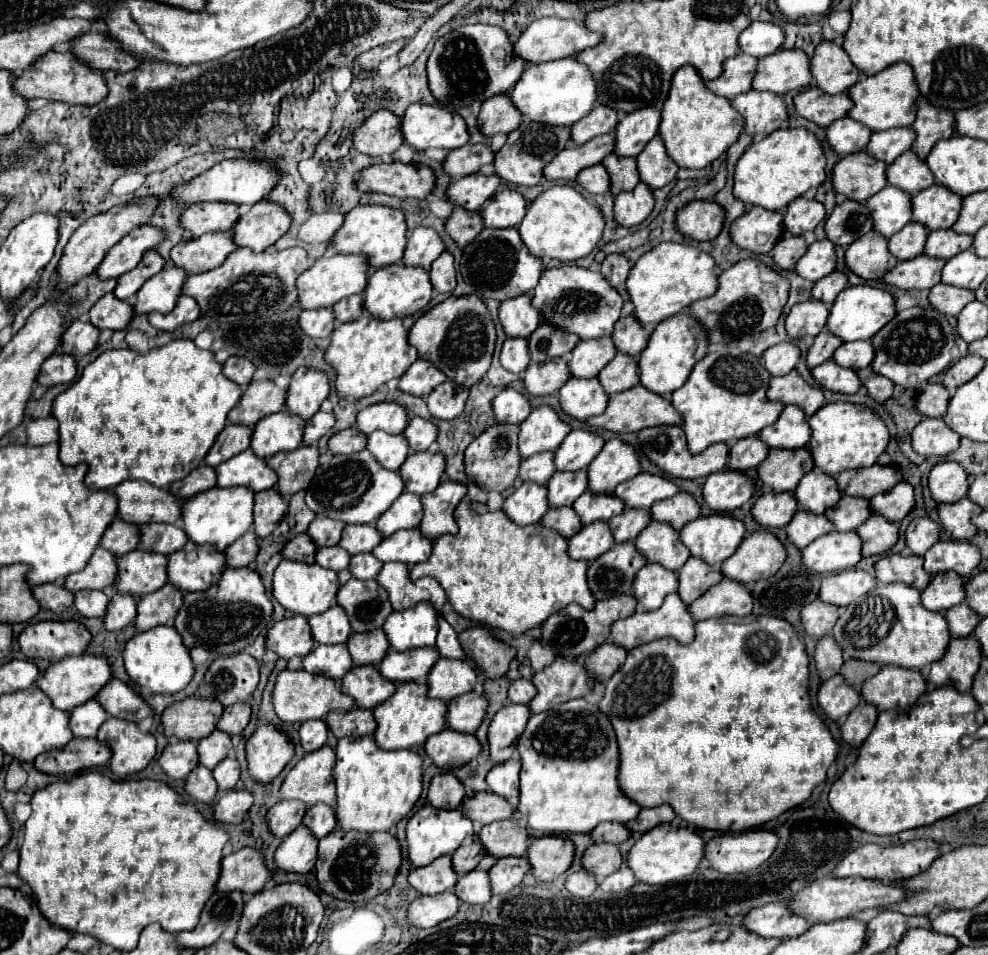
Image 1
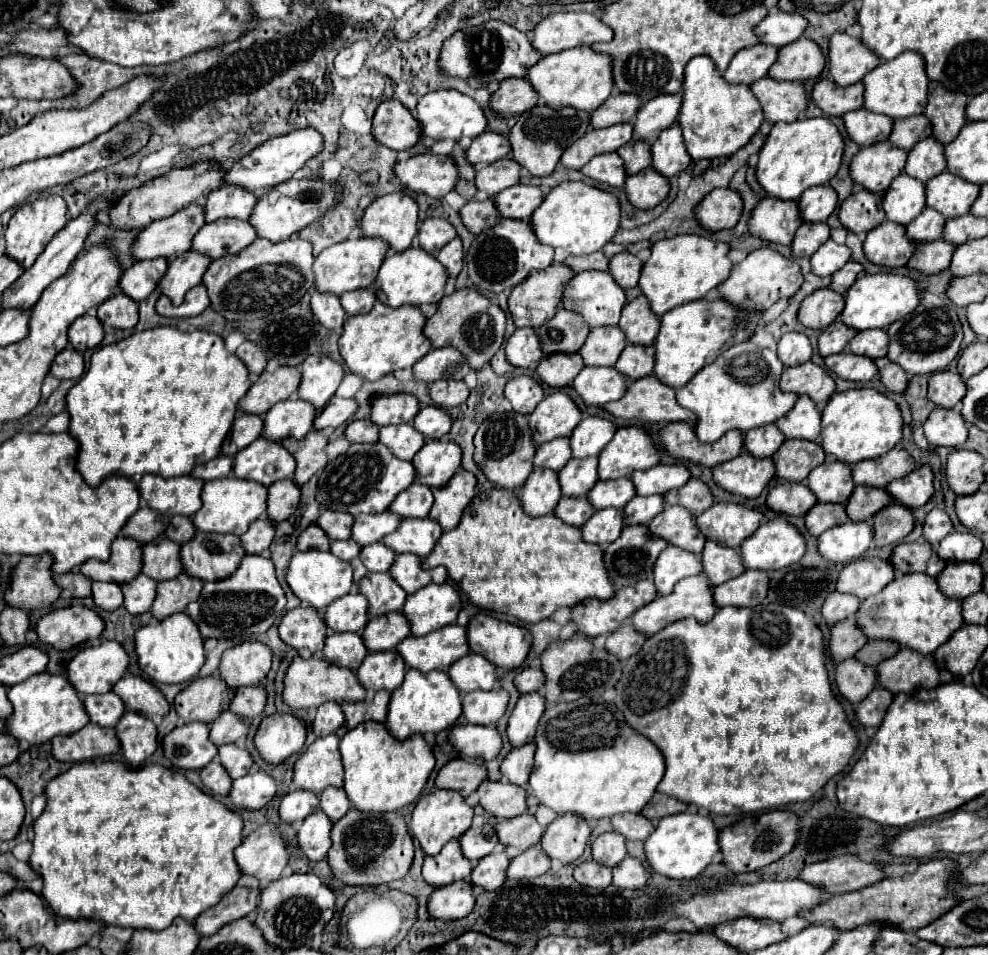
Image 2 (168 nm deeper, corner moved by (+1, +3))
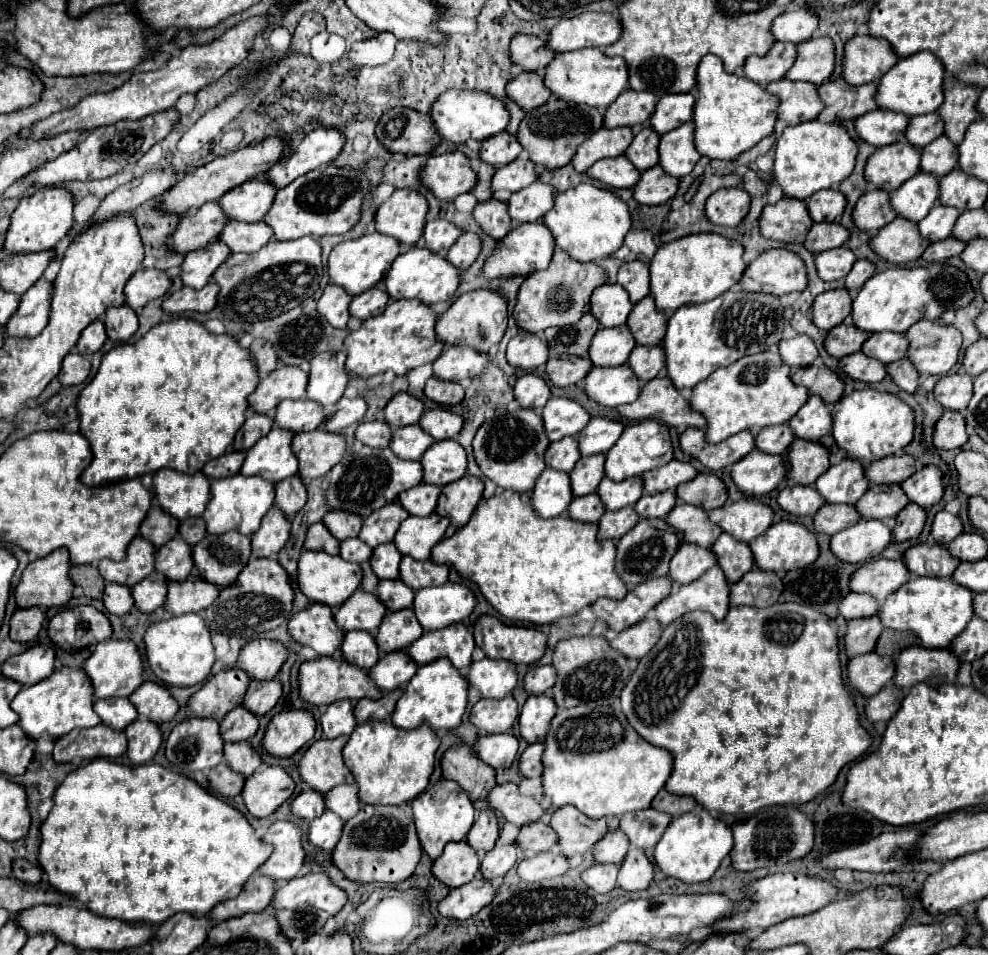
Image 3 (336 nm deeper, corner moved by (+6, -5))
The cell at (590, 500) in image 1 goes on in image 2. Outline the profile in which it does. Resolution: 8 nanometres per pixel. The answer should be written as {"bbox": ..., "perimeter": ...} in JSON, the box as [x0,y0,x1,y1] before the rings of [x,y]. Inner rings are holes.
{"bbox":[588,477,636,511],"perimeter":[[[628,477],[616,481],[596,481],[596,485],[588,491],[590,505],[600,511],[606,507],[624,509],[624,505],[636,495],[634,485]]]}

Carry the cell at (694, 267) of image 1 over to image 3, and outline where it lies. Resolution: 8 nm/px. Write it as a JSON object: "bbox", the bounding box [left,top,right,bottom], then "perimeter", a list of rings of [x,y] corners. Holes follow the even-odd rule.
{"bbox":[651,233,745,315],"perimeter":[[[695,233],[665,243],[655,253],[651,269],[651,295],[655,297],[657,309],[673,315],[687,303],[705,303],[717,295],[735,287],[745,271],[743,245],[717,233]]]}

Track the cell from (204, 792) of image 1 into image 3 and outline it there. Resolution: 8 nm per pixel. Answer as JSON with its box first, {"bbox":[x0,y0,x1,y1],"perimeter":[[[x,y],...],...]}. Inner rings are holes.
{"bbox":[209,761,245,797],"perimeter":[[[221,761],[215,769],[209,771],[209,781],[211,781],[211,787],[217,789],[221,795],[235,797],[243,791],[245,777],[241,773],[235,773],[225,761]]]}

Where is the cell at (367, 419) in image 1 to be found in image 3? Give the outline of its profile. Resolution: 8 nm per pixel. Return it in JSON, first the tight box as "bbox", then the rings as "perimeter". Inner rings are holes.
{"bbox":[385,391,425,429],"perimeter":[[[405,391],[395,393],[395,397],[385,407],[385,421],[397,429],[405,425],[415,425],[425,411],[425,403]]]}

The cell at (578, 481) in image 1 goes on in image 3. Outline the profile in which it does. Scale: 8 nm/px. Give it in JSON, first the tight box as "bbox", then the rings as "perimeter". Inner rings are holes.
{"bbox":[571,455,605,495],"perimeter":[[[591,455],[591,457],[581,457],[571,471],[571,487],[573,493],[579,495],[589,495],[595,493],[601,479],[605,477],[605,455]]]}

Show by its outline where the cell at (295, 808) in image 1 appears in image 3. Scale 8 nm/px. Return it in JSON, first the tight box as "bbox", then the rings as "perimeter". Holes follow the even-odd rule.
{"bbox":[291,789,325,821],"perimeter":[[[313,789],[303,791],[299,797],[293,799],[291,811],[293,811],[293,815],[297,815],[301,819],[311,821],[325,811],[325,799],[323,799],[321,793],[315,793]]]}

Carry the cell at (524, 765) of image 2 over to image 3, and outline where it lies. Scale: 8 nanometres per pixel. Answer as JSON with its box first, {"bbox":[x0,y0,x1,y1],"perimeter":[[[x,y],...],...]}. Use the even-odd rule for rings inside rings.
{"bbox":[519,743,543,780],"perimeter":[[[533,743],[523,751],[521,763],[519,763],[519,774],[522,780],[525,778],[541,778],[543,771],[541,755],[543,755],[543,743]]]}

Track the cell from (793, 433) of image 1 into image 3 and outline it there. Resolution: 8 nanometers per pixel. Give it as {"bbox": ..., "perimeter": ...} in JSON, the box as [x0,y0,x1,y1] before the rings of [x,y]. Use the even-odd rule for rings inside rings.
{"bbox":[789,395,831,441],"perimeter":[[[811,395],[809,401],[797,411],[797,415],[791,417],[789,425],[793,427],[797,437],[819,441],[831,431],[831,411],[821,401],[821,397]]]}

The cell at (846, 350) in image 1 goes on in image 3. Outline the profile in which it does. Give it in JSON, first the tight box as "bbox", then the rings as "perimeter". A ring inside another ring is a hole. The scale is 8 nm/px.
{"bbox":[861,331,907,363],"perimeter":[[[895,331],[873,333],[871,339],[865,341],[861,351],[883,363],[891,363],[907,355],[907,337],[905,333],[895,333]]]}

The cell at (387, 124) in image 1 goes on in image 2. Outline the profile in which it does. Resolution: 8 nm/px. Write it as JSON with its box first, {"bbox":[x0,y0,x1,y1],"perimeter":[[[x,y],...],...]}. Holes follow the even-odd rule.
{"bbox":[372,101,420,151],"perimeter":[[[384,101],[372,117],[372,137],[388,149],[406,151],[418,141],[420,123],[402,103]]]}

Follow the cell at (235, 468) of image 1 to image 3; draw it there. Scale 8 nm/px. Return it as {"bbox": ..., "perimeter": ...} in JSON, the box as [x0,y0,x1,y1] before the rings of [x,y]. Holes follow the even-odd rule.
{"bbox":[241,427,297,483],"perimeter":[[[273,427],[261,441],[247,451],[247,459],[241,467],[243,475],[265,477],[271,483],[283,481],[297,473],[297,457],[291,449],[295,433],[287,433],[287,429]]]}

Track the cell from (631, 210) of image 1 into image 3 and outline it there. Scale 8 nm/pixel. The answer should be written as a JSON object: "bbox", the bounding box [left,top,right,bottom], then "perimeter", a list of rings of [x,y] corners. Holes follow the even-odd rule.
{"bbox":[633,165,679,205],"perimeter":[[[655,165],[643,171],[641,181],[633,187],[635,199],[643,205],[661,205],[667,203],[679,189],[679,179],[663,171],[661,165]]]}

